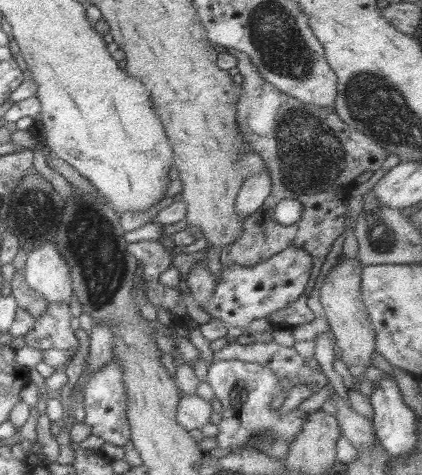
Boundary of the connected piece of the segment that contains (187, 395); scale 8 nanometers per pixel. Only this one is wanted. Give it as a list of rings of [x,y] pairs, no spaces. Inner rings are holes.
[[[186,389],[181,395],[176,420],[188,431],[201,429],[210,423],[210,416],[217,409],[215,404],[206,402],[197,394],[194,395],[192,390]]]

